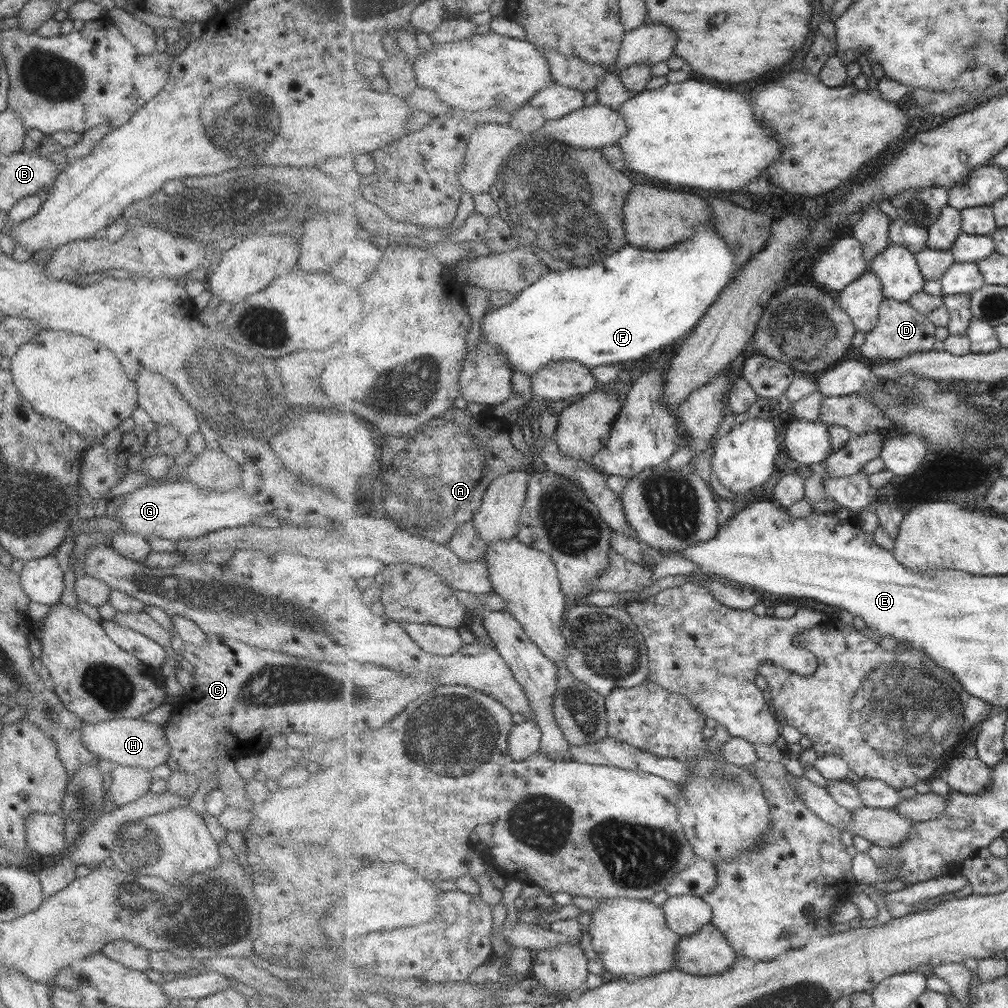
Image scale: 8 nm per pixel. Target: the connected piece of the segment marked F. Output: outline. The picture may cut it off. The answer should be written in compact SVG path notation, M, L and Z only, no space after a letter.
M701 225L695 229L696 233L690 241L683 241L678 246L675 245L672 249L667 249L663 252L648 252L647 250L640 250L628 244L623 250L615 252L613 256L608 256L599 264L569 268L569 270L563 270L563 272L561 270L548 272L541 279L537 280L537 282L531 284L529 288L519 293L510 304L499 307L494 311L488 311L481 326L482 340L492 345L497 345L500 351L508 356L512 369L524 372L530 378L540 368L546 367L546 364L553 361L570 360L584 364L587 368L595 368L596 366L639 360L647 355L656 355L661 352L661 348L671 346L671 344L675 344L681 338L685 338L686 340L696 330L696 327L702 322L702 318L707 314L707 311L719 300L722 292L726 290L727 285L736 276L736 256L734 250L718 233L717 229L711 225Z

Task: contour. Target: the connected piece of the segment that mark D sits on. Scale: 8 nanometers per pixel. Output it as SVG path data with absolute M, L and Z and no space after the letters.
M885 297L879 313L879 324L866 334L860 352L867 358L903 358L911 353L929 352L935 346L935 323L915 310L909 302Z

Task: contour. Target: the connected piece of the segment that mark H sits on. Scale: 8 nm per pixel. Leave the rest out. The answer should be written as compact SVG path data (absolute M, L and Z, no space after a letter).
M142 718L83 723L80 726L79 740L85 750L101 759L110 761L114 765L143 767L150 770L159 764L163 764L169 752L164 728L159 724L144 721Z

